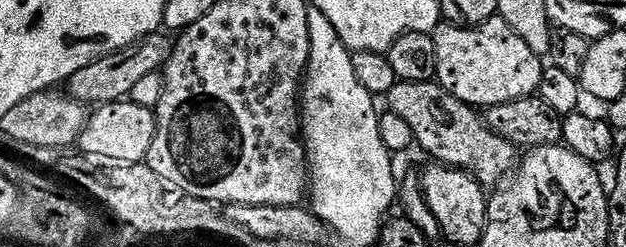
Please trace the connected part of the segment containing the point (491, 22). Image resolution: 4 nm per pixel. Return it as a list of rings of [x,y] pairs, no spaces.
[[[493,17],[485,19],[479,25],[463,25],[464,27],[444,26],[437,26],[432,40],[436,46],[436,62],[439,70],[441,72],[444,70],[456,82],[457,89],[455,88],[454,94],[457,100],[475,105],[477,108],[496,109],[499,108],[496,107],[499,103],[500,106],[506,105],[515,99],[526,99],[539,92],[545,64],[541,56],[536,55],[534,49],[530,49],[530,45],[526,45],[526,41],[522,41],[522,37],[514,33],[514,29],[510,29],[510,25],[506,25],[504,19]]]

